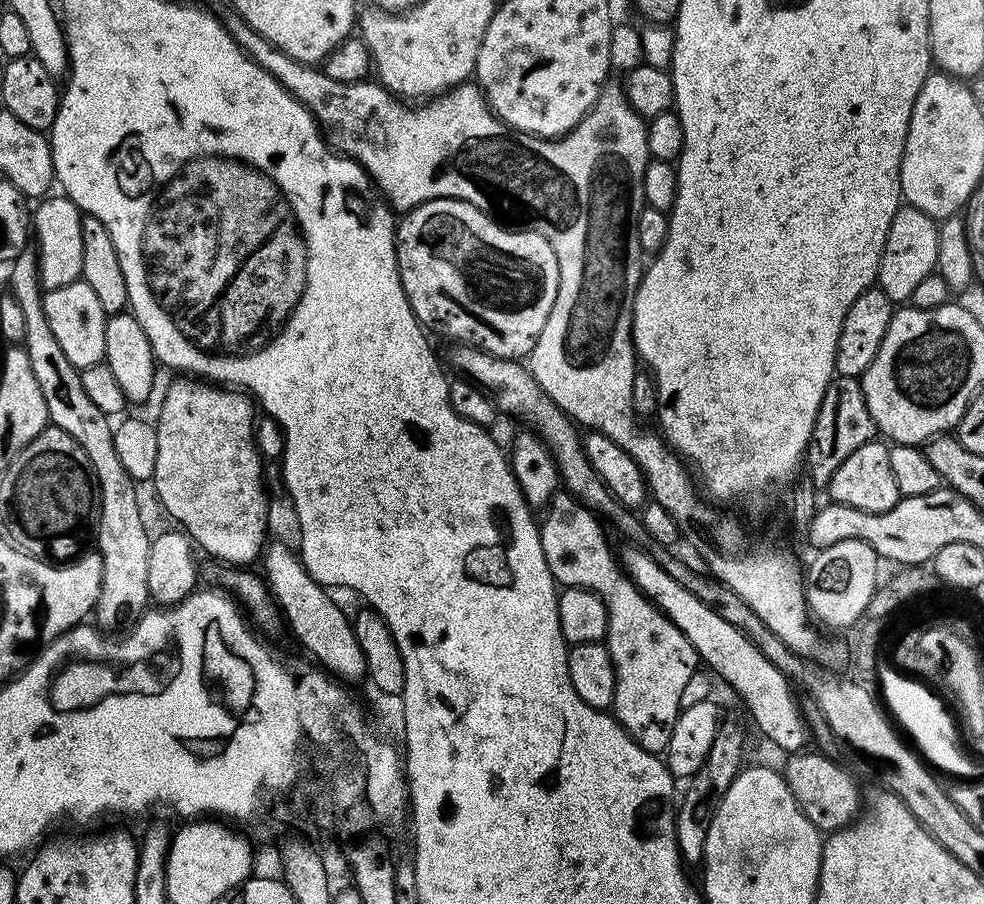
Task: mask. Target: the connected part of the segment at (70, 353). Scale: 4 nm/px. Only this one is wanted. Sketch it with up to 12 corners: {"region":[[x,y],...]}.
{"region":[[83,278],[43,293],[46,322],[81,370],[101,363],[106,322]]}

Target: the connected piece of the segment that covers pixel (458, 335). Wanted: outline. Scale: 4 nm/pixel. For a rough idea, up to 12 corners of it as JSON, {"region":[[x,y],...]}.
{"region":[[465,200],[396,225],[425,329],[503,360],[531,353],[558,258]]}

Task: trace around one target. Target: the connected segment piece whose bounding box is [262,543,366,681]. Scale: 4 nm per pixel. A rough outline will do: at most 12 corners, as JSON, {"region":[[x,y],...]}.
{"region":[[269,543],[262,575],[297,642],[341,681],[366,662],[349,613],[299,555]]}

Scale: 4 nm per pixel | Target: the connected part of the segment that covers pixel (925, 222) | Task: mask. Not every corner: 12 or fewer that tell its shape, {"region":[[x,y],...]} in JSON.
{"region":[[901,206],[886,234],[878,287],[911,301],[936,272],[937,221]]}

